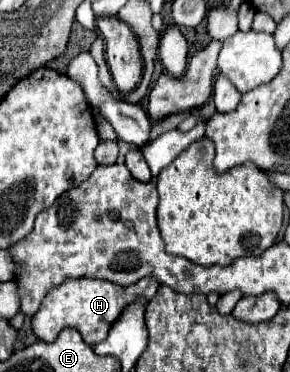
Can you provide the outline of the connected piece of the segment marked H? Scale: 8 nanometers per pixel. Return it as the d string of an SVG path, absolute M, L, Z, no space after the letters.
M69 278L67 282L63 282L61 286L57 286L55 290L51 290L51 294L47 294L47 298L43 300L43 306L39 308L39 312L33 316L33 332L37 334L39 340L47 340L53 342L57 338L57 334L63 328L75 328L77 332L81 332L83 340L93 346L101 340L107 338L109 328L117 322L117 318L123 314L123 310L143 298L145 302L151 300L157 292L157 282L153 278L143 278L133 286L121 288L115 286L107 280L93 280L93 278Z

